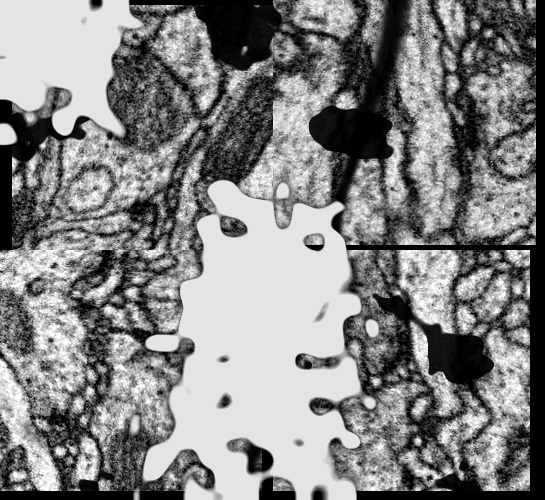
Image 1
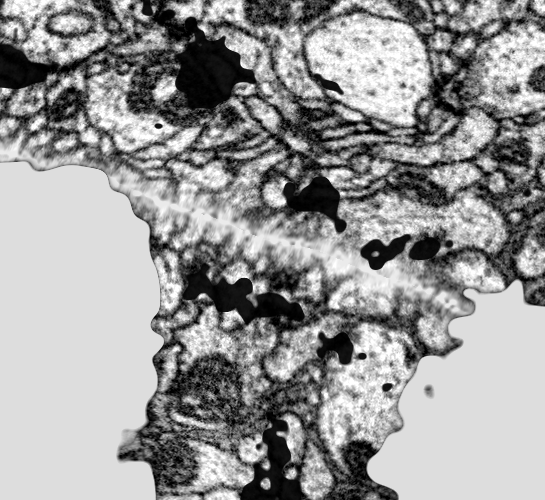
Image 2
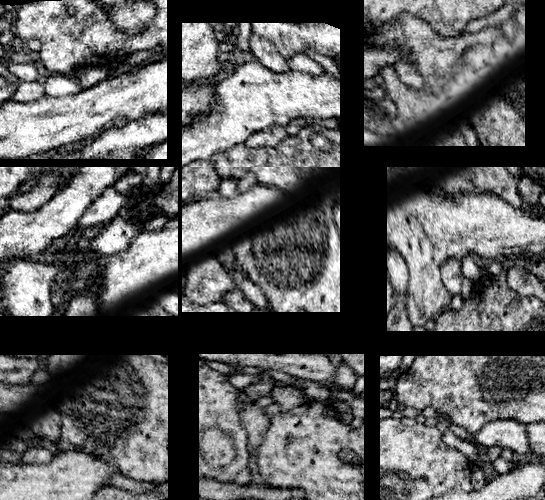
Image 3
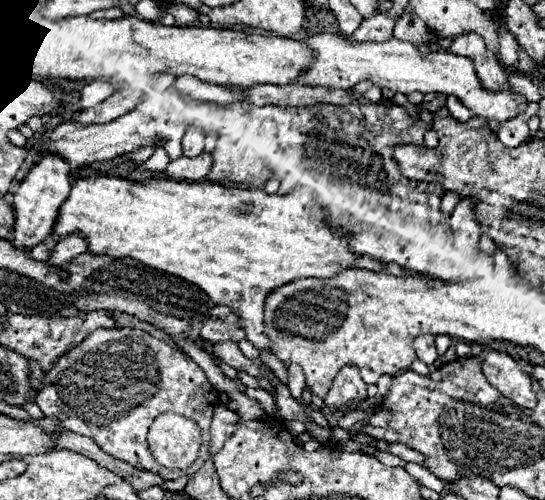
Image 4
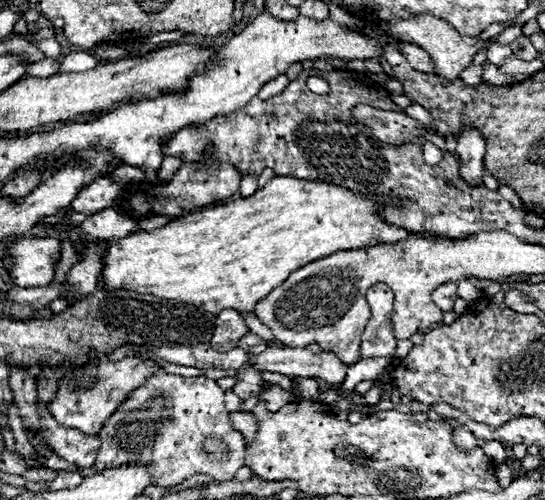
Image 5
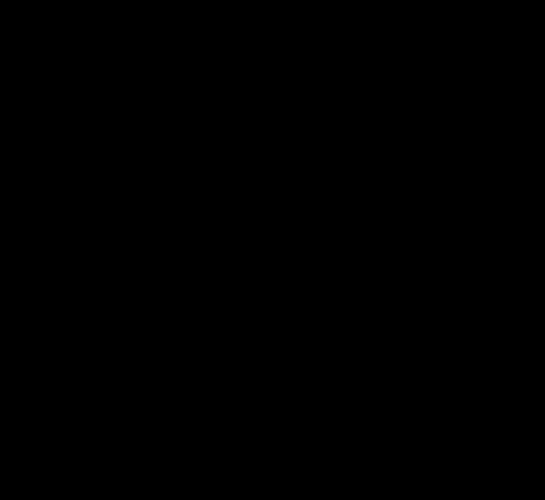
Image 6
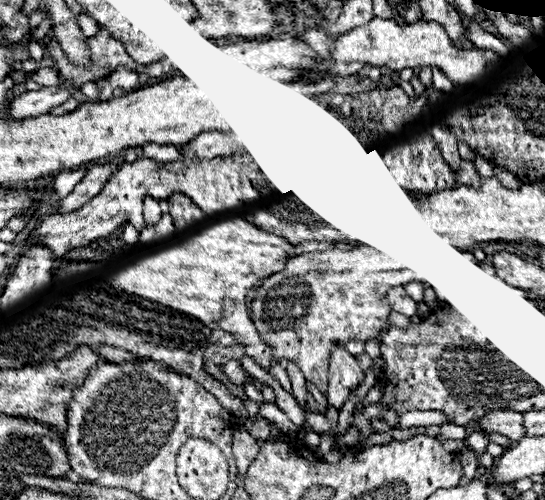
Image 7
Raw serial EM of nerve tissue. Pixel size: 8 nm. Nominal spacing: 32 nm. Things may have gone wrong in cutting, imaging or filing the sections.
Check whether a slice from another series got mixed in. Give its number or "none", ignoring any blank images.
2

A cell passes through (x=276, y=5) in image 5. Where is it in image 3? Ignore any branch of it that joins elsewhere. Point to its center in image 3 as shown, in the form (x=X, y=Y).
(x=265, y=51)

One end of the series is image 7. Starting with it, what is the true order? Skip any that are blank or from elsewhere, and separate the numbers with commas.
7, 4, 1, 3, 5

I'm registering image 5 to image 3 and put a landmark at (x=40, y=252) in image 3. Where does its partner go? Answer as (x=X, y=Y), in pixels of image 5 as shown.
(x=34, y=228)

